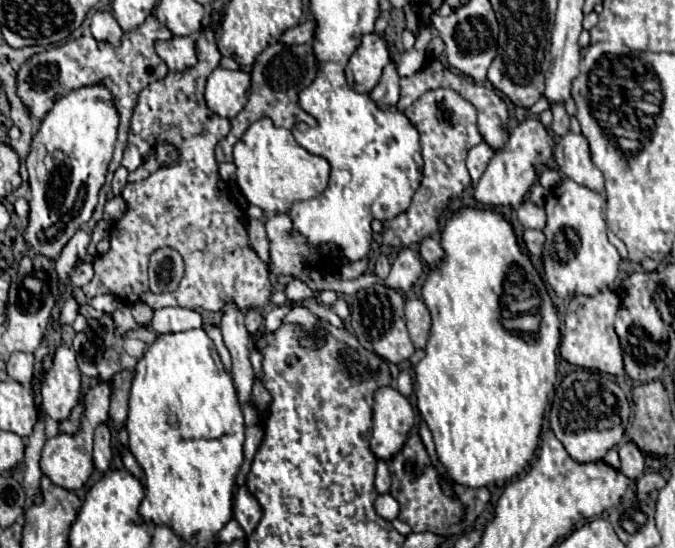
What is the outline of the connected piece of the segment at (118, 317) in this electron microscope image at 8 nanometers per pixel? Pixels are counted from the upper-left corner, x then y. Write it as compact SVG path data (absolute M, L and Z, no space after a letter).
M122 304L122 306L112 314L112 318L114 318L114 324L116 324L116 334L124 334L126 330L138 328L138 324L134 322L134 318L132 318L132 314L130 314L130 308L128 308L126 304Z

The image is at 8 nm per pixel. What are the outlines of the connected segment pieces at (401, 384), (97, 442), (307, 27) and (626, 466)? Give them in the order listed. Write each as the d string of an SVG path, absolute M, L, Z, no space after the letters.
M400 372L400 376L398 376L398 382L396 382L396 388L404 394L404 396L410 396L414 390L414 384L412 377L408 372Z
M100 424L94 430L94 470L104 472L108 470L112 460L112 434L106 424Z
M304 22L282 32L278 42L280 44L306 44L306 42L312 42L312 36L314 36L314 22Z
M632 442L622 444L618 448L618 454L620 454L620 472L624 472L624 476L628 476L630 480L636 480L636 474L640 476L644 474L646 458Z

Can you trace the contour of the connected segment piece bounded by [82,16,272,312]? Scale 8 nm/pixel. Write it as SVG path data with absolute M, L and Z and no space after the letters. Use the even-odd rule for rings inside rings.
M222 16L208 18L202 28L198 30L196 40L196 64L180 70L180 72L168 72L162 80L152 82L146 86L140 96L138 104L132 114L130 134L128 134L128 146L124 150L122 166L126 170L136 170L144 160L150 156L150 152L158 144L170 144L178 150L178 162L172 166L160 166L156 172L152 172L148 178L144 178L138 184L126 184L122 190L122 198L128 206L126 214L114 222L110 232L110 250L98 258L94 258L94 278L82 286L86 298L94 298L100 294L112 294L120 298L126 304L144 302L150 308L158 310L164 306L184 306L190 310L208 310L208 312L222 312L226 304L234 302L242 312L250 308L268 308L270 306L270 294L272 294L272 282L268 274L268 266L260 260L260 256L248 246L248 236L244 232L242 222L242 210L228 198L228 188L218 176L218 162L214 158L216 144L230 132L230 120L220 118L216 112L212 112L206 106L204 100L204 86L210 72L220 64L222 56L218 52L216 34L218 26L222 24ZM158 248L174 248L186 264L186 274L178 286L176 292L170 294L152 294L148 288L148 260L150 254Z

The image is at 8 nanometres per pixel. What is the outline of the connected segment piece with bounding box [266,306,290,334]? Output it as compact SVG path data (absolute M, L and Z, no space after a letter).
M274 306L268 316L266 316L266 332L276 332L282 324L282 318L284 318L284 312L288 312L290 306Z

